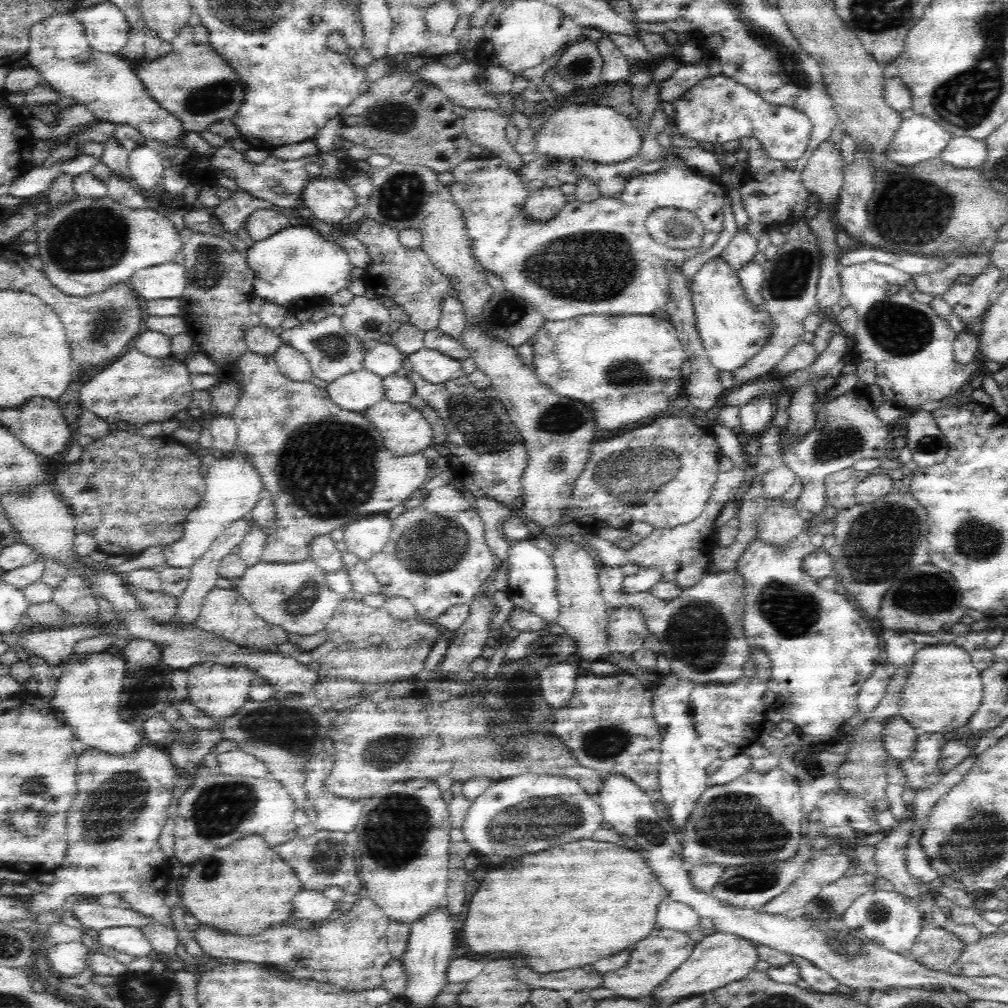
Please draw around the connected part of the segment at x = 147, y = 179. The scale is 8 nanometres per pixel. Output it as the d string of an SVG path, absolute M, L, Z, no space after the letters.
M148 146L136 147L129 152L127 161L130 176L136 187L152 188L161 182L163 157L156 150Z

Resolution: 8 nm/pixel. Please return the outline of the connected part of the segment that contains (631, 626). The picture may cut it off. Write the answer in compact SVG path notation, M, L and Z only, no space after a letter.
M616 608L609 611L608 637L610 650L632 656L642 648L648 632L644 619L635 608Z

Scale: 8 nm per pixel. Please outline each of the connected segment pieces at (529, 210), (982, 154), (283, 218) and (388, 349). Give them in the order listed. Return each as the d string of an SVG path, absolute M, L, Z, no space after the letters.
M545 186L524 196L522 212L532 222L548 222L564 208L567 203L564 197L559 188Z
M956 136L939 156L956 168L980 169L988 160L988 146L984 140L970 136Z
M258 210L248 217L245 228L249 234L249 240L252 242L260 242L260 240L266 240L272 234L284 230L290 226L294 218L290 215L284 215L284 213L274 212L273 210Z
M376 344L367 350L364 360L364 369L380 376L389 378L395 376L404 367L407 356L400 353L394 344Z

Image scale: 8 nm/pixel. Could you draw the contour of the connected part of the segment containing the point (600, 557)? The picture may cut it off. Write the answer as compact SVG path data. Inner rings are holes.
M742 448L742 463L735 466L728 473L718 474L716 487L712 498L702 510L702 514L688 524L683 524L676 528L664 528L664 530L654 529L651 534L645 538L635 540L635 545L629 550L622 549L618 545L613 545L607 539L601 539L596 534L585 534L575 537L578 543L583 544L594 556L600 565L624 565L634 561L640 567L656 567L664 573L664 580L675 580L679 582L681 588L692 586L698 583L702 575L708 573L708 566L711 561L711 554L716 546L716 531L714 521L718 518L720 510L730 500L738 499L737 492L741 483L749 476L751 472L750 460L746 456L746 451Z

